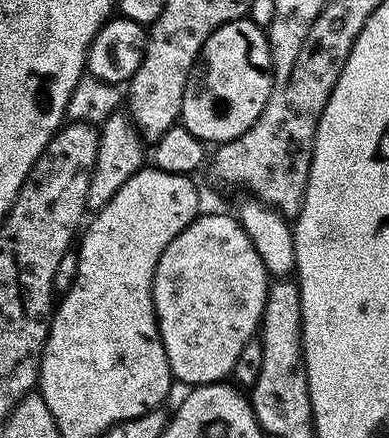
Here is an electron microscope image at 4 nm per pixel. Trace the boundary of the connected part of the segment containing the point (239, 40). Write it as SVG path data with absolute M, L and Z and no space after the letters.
M249 18L228 21L202 45L200 59L186 82L180 122L207 145L227 144L260 118L272 89L269 35Z

